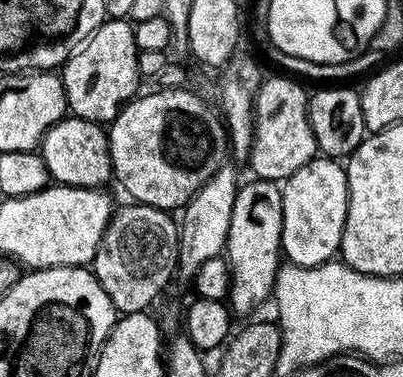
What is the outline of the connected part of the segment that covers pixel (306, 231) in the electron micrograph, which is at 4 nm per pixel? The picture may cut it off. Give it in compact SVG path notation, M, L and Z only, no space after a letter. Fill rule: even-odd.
M316 158L301 166L281 184L283 190L283 242L281 252L303 268L326 264L339 252L347 217L347 170L338 159Z

